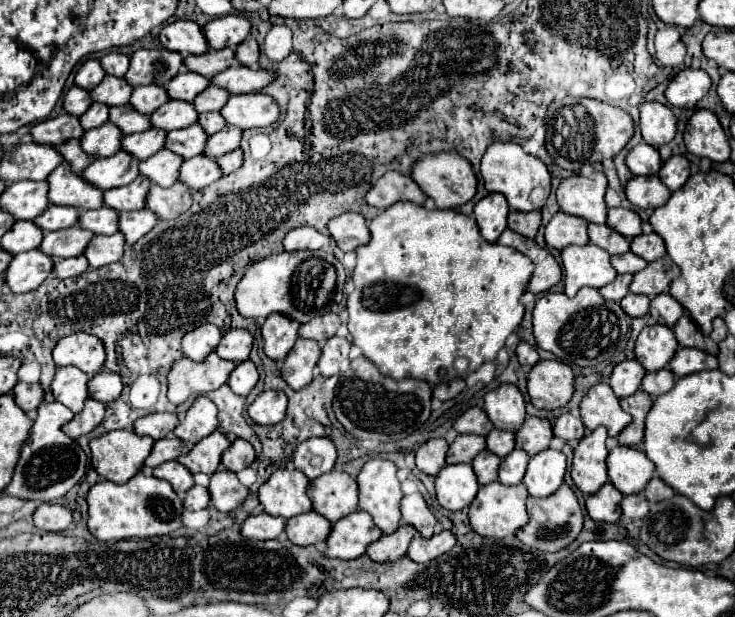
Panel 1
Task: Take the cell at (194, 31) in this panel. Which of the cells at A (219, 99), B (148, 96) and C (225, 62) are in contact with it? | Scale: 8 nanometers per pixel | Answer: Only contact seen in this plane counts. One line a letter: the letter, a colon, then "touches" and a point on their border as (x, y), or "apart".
A: apart
B: apart
C: touches (196, 54)

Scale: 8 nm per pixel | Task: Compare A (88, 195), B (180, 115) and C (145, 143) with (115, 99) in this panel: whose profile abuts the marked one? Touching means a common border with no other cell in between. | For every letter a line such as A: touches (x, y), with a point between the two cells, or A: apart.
A: apart
B: apart
C: apart

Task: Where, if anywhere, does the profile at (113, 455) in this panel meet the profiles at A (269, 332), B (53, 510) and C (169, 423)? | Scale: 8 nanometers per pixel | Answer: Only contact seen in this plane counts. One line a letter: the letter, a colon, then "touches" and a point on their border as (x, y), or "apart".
A: apart
B: apart
C: touches (143, 436)

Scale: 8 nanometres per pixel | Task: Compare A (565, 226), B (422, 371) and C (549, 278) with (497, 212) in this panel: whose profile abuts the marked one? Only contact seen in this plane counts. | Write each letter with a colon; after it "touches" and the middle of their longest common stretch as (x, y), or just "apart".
A: apart
B: touches (480, 232)
C: touches (500, 235)

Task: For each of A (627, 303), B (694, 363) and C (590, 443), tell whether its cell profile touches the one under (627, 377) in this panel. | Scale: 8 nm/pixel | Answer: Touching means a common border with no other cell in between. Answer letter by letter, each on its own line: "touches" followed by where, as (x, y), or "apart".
A: apart
B: apart
C: apart

